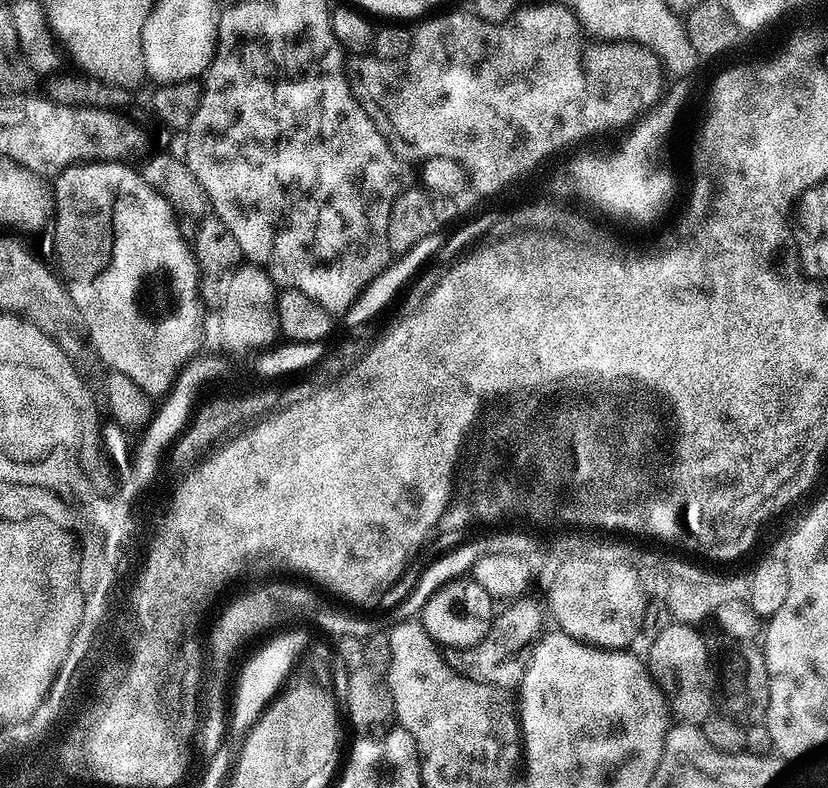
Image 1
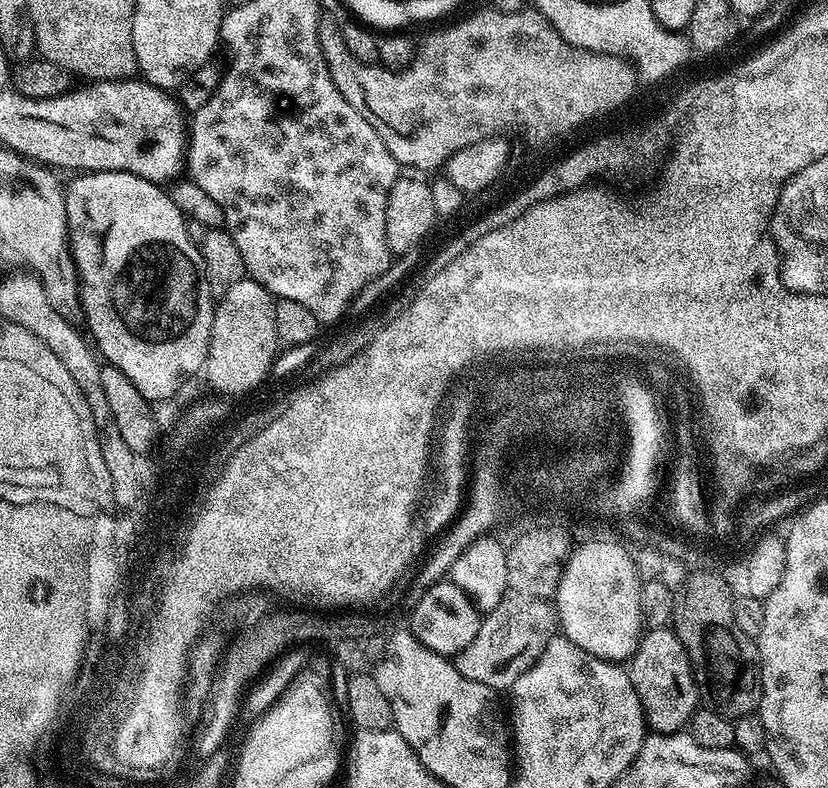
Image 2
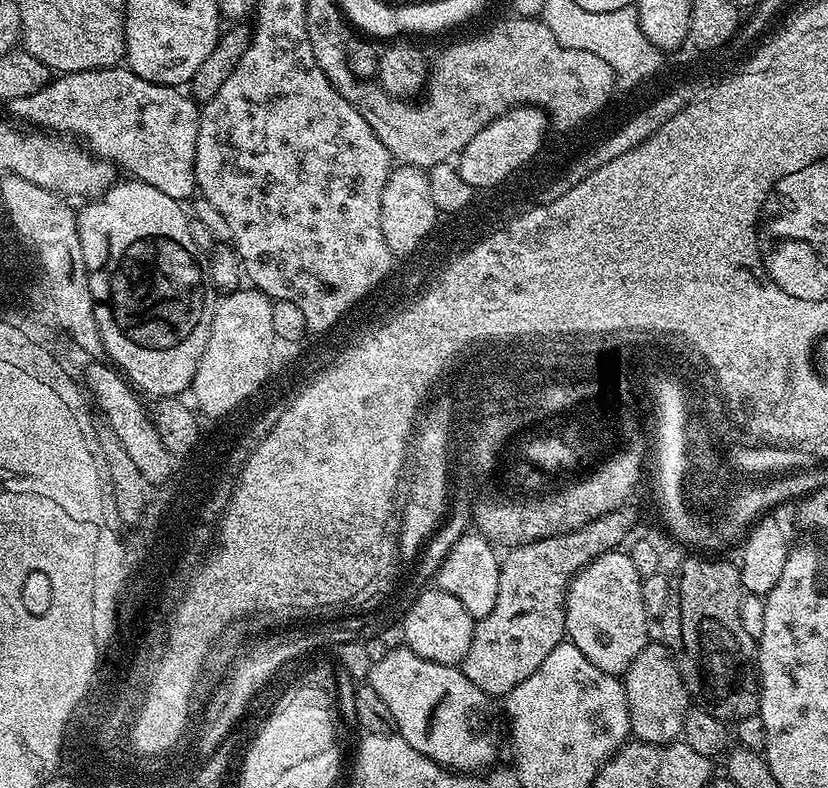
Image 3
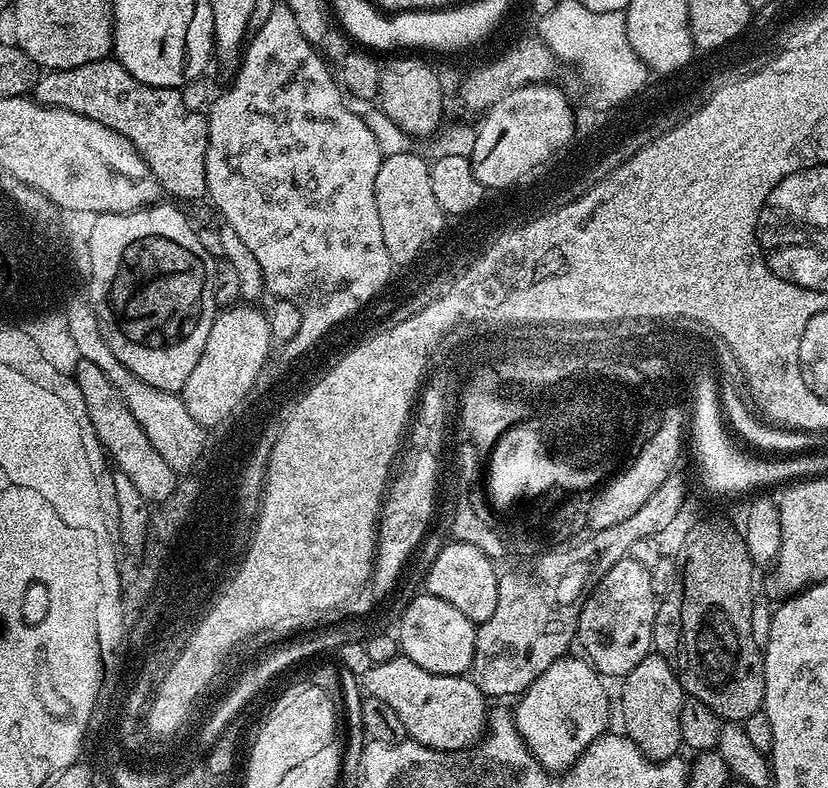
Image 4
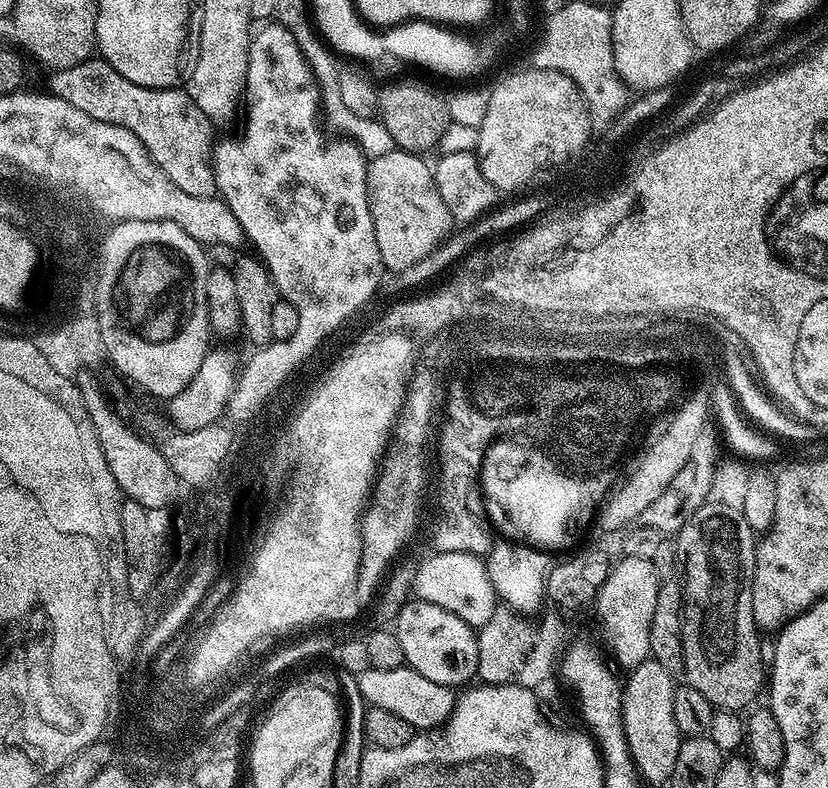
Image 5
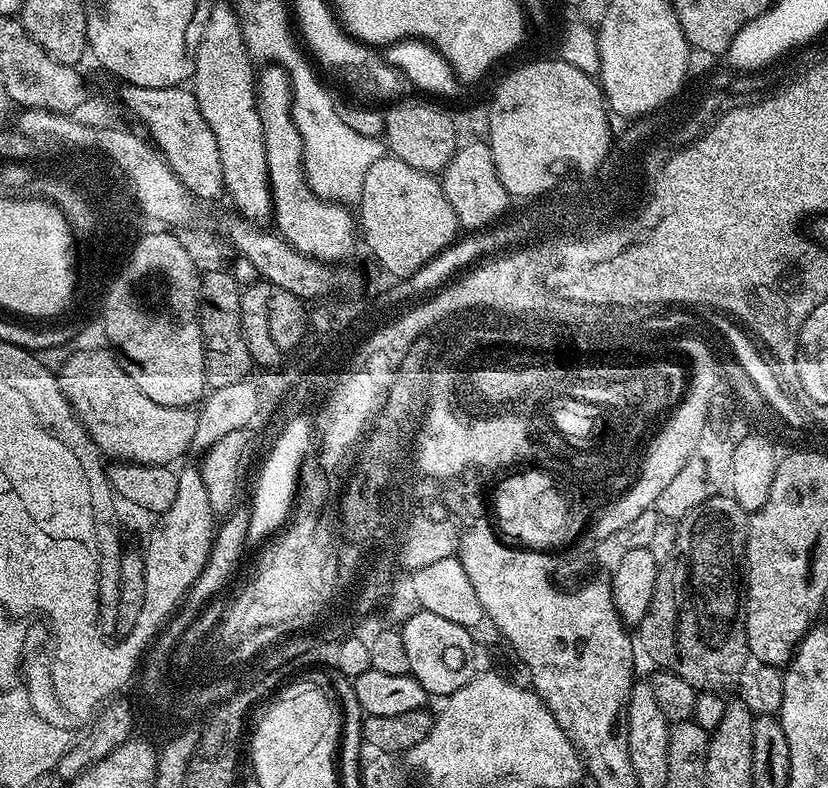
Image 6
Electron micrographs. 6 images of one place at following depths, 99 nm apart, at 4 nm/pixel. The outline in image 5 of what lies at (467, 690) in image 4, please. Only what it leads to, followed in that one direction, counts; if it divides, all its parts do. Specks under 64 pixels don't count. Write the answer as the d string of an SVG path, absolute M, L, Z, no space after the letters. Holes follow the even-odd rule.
M407 666L394 670L371 667L361 676L357 676L356 680L365 705L390 710L390 714L398 714L398 718L402 718L402 722L410 722L414 730L431 730L441 727L458 699L453 689L438 686L438 682L430 682L430 678L422 678L422 674L418 674L413 668Z

